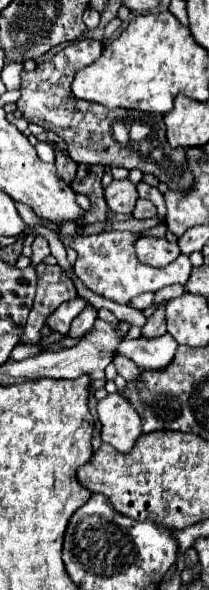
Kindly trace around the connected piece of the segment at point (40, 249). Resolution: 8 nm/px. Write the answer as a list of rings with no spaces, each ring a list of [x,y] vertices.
[[[35,236],[33,240],[33,258],[31,258],[31,265],[36,266],[41,263],[41,260],[49,256],[49,244],[43,236]]]

